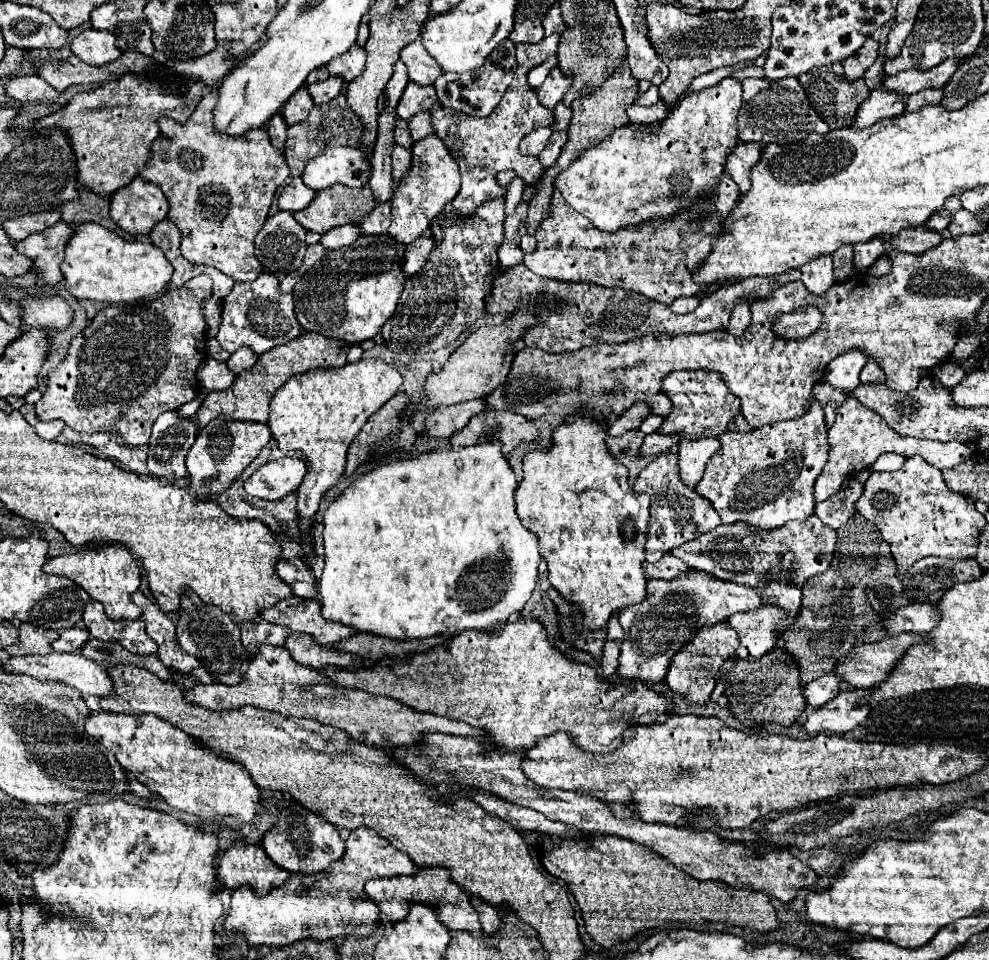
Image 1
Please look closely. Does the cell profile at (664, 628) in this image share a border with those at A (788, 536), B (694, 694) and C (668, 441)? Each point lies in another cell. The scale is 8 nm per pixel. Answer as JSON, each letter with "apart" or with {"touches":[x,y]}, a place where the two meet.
{"A":{"touches":[748,586]},"B":{"touches":[687,641]},"C":"apart"}

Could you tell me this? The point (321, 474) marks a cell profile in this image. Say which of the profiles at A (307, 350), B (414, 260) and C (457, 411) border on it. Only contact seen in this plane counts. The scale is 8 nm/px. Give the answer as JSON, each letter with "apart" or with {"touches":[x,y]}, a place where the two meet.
{"A":{"touches":[296,374]},"B":"apart","C":"apart"}

